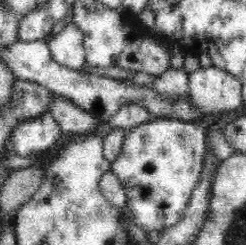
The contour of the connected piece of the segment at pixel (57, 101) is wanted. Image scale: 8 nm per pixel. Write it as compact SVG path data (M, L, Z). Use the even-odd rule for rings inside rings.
M53 93L49 102L52 119L62 127L63 132L72 132L71 136L83 135L88 131L97 131L102 122L85 112L82 107L74 105L66 97Z

